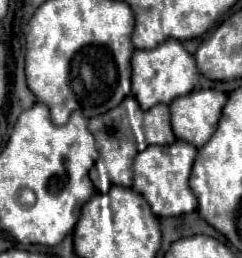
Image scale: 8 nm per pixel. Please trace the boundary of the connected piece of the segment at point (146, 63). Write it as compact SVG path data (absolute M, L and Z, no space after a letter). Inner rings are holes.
M167 39L149 51L137 49L131 57L131 67L133 67L131 93L135 95L141 109L151 109L157 103L171 103L171 99L175 99L179 95L187 95L199 79L195 57L191 53L187 53L185 47L181 45L181 41L177 41L177 39Z

